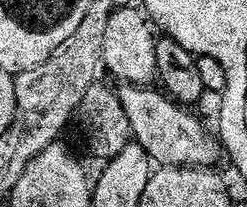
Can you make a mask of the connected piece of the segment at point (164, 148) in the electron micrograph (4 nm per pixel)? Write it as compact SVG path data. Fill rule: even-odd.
M123 84L118 89L118 94L120 95L120 101L124 103L124 112L128 115L133 140L150 156L150 160L155 166L167 169L213 170L215 168L214 164L220 159L223 160L224 150L217 136L211 130L209 133L202 126L201 119L190 114L193 112L189 108L179 105L177 101L167 96L161 88Z

